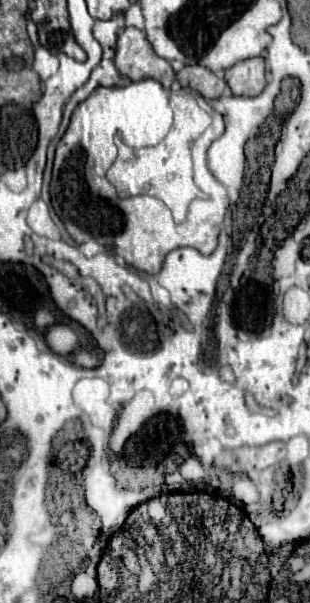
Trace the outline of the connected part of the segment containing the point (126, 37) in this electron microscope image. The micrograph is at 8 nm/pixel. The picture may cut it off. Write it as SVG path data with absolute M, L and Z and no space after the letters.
M126 27L124 33L120 33L116 43L116 67L120 75L140 81L140 79L156 79L164 85L164 89L170 89L174 81L174 71L170 63L162 57L158 57L146 39L146 33L136 27Z

